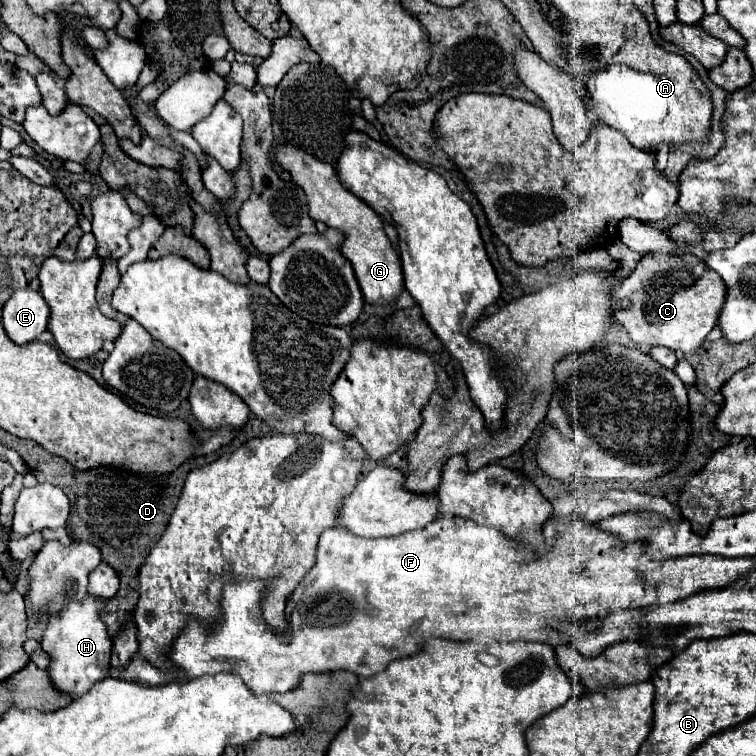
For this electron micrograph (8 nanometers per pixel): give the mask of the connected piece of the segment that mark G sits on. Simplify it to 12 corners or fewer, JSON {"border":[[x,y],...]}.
{"border":[[294,146],[276,158],[304,188],[310,218],[346,234],[366,302],[404,290],[380,216],[336,168]]}

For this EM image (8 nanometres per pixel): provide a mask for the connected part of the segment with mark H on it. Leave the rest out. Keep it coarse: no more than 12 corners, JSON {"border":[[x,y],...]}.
{"border":[[70,600],[42,648],[58,690],[82,696],[108,676],[104,600]]}

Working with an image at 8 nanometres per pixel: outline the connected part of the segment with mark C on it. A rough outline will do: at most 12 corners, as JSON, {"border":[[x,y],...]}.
{"border":[[644,254],[612,296],[638,344],[694,354],[728,288],[694,254]]}

